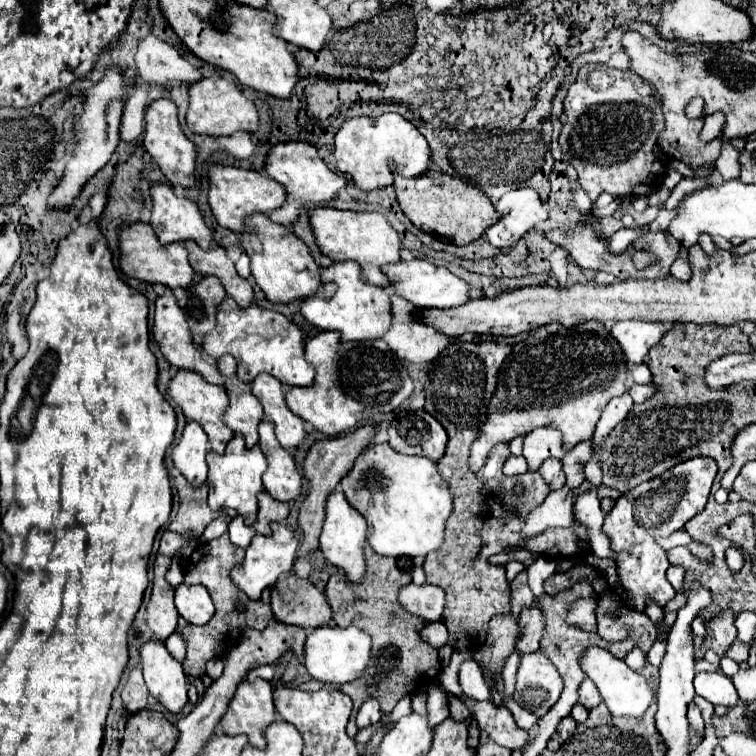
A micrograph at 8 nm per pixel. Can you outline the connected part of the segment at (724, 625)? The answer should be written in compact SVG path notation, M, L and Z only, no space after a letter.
M724 611L720 617L716 617L712 623L708 623L704 647L714 651L718 657L724 657L728 647L732 645L732 639L736 639L734 617L732 617L732 611Z

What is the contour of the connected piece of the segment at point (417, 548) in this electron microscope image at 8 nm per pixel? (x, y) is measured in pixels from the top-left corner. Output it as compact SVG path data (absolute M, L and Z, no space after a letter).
M378 443L372 445L364 455L360 455L360 459L356 459L354 467L346 473L340 485L344 489L348 503L366 519L368 543L376 553L388 557L406 555L416 559L440 549L440 543L444 541L446 517L452 513L452 495L448 491L448 485L444 485L444 479L440 479L436 463L432 463L430 459L408 457L394 451L388 443Z

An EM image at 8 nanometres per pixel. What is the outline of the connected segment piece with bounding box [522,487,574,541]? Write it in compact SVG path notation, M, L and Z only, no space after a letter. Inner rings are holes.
M562 487L560 491L550 491L542 505L534 507L526 515L526 523L522 527L522 539L532 539L546 531L548 527L570 527L572 525L572 491L570 487Z

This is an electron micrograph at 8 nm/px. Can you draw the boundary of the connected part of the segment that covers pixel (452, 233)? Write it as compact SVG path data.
M428 171L420 177L406 179L396 177L394 189L398 203L404 211L404 215L422 231L434 233L442 239L452 241L454 245L468 245L484 235L488 227L492 227L502 215L494 209L490 199L478 189L472 187L456 177L444 175L440 171Z

